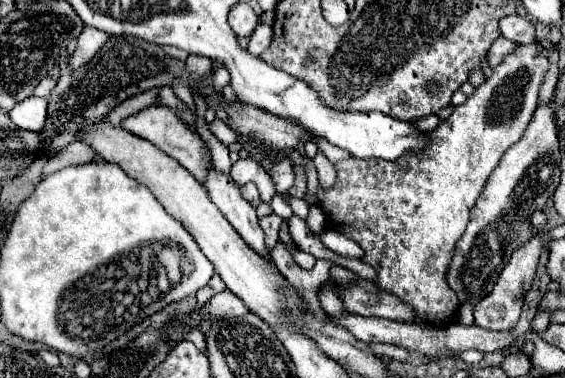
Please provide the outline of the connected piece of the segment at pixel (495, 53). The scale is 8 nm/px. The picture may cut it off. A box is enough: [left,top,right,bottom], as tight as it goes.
[490,38,518,60]

